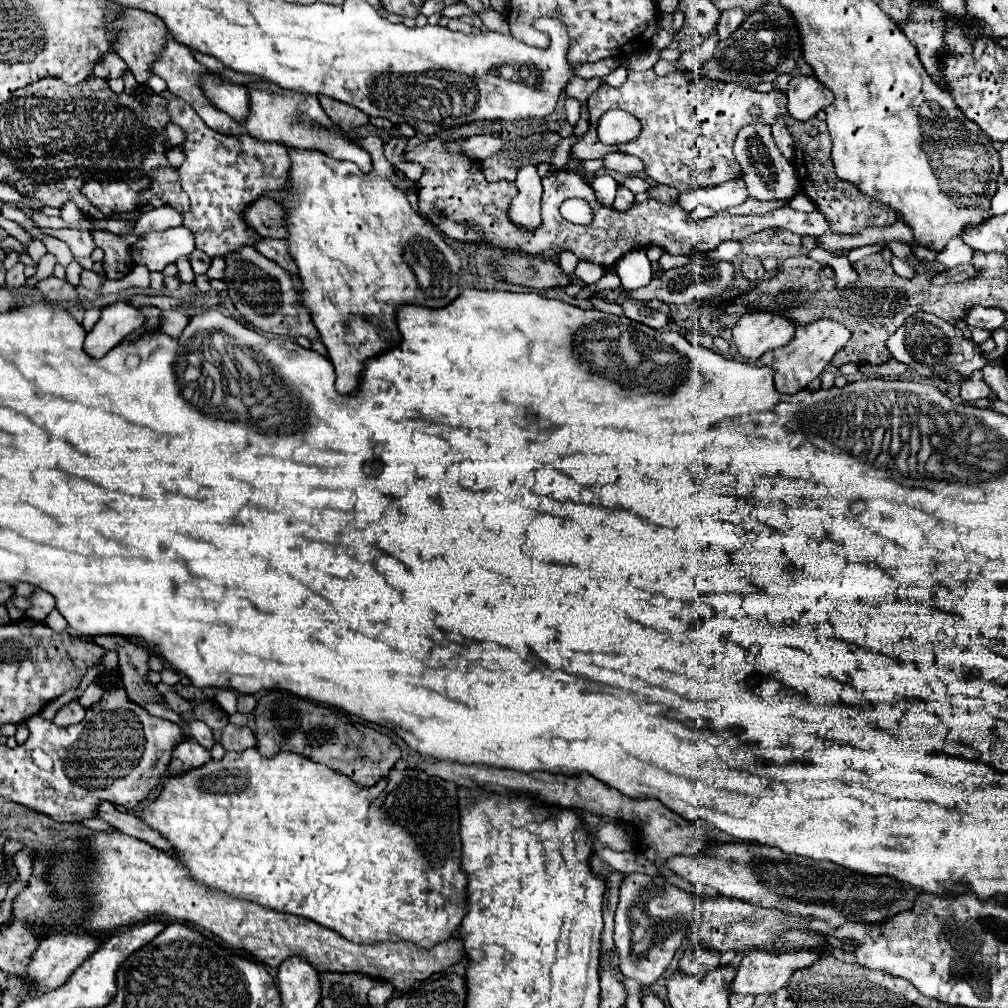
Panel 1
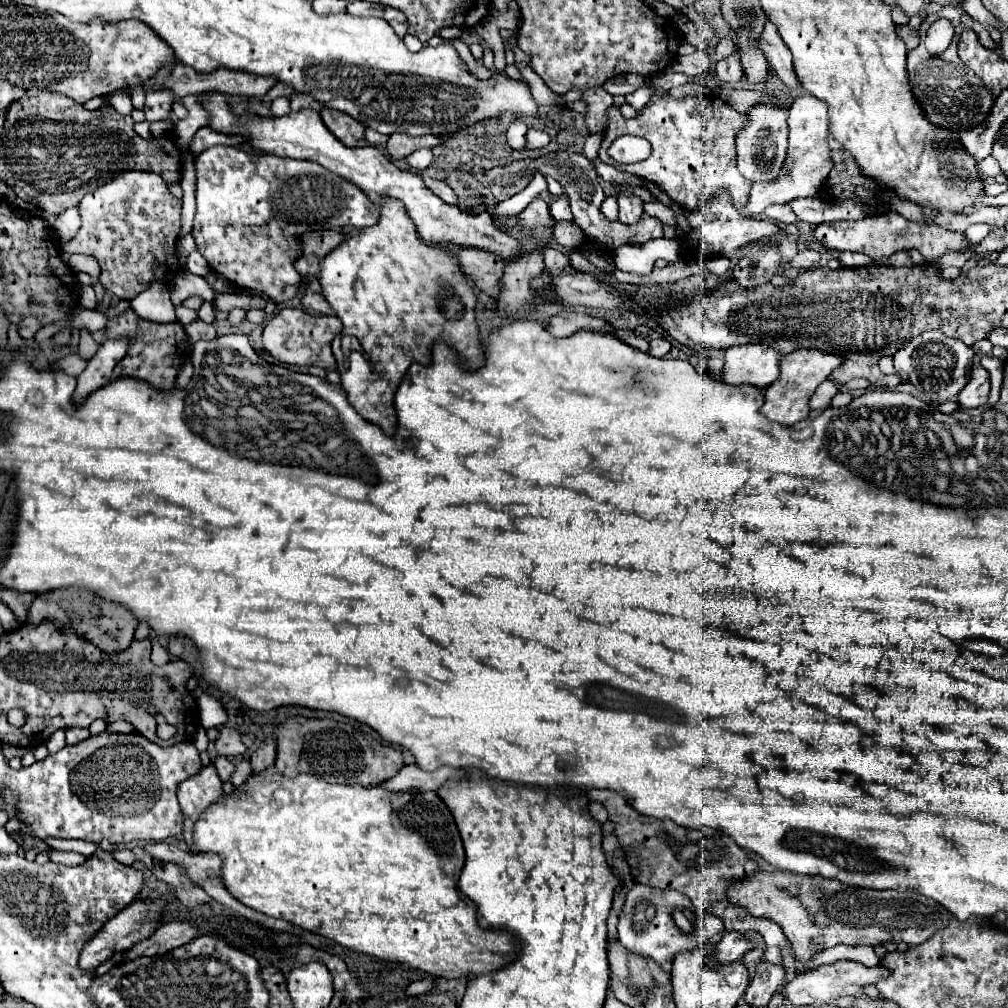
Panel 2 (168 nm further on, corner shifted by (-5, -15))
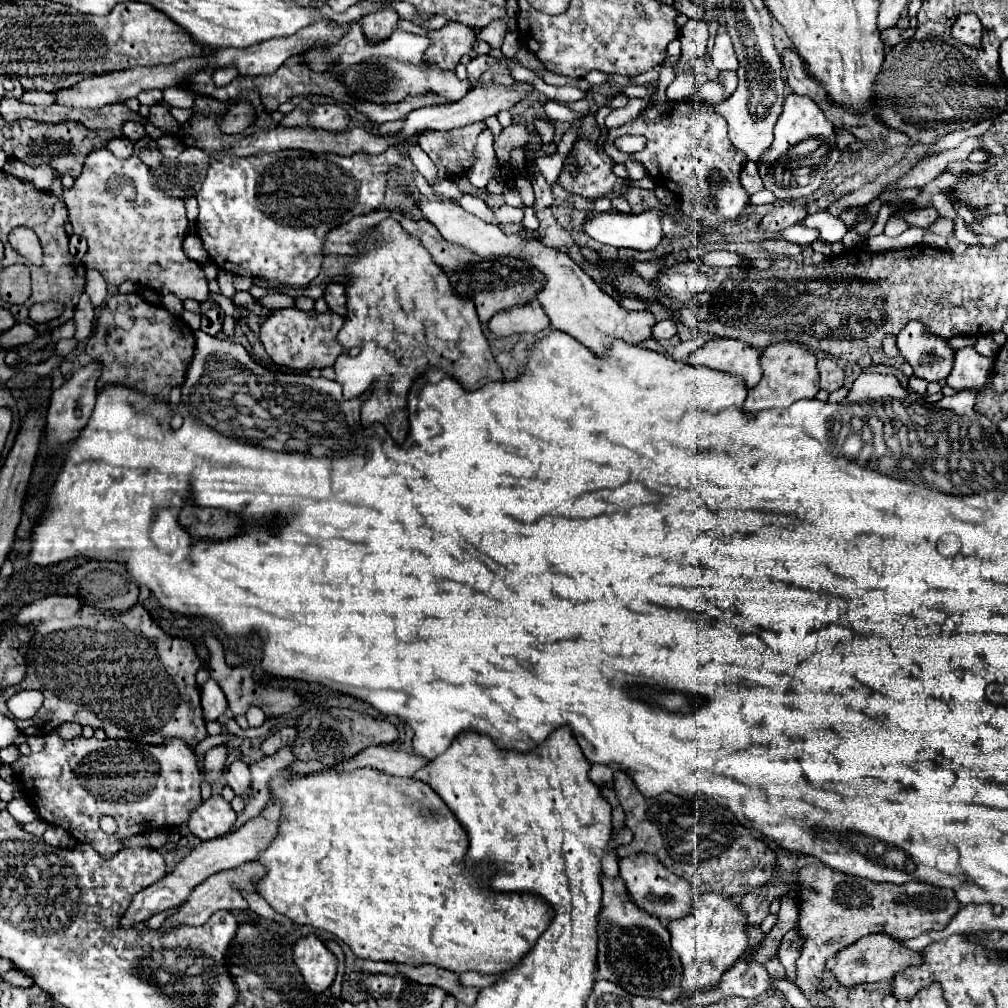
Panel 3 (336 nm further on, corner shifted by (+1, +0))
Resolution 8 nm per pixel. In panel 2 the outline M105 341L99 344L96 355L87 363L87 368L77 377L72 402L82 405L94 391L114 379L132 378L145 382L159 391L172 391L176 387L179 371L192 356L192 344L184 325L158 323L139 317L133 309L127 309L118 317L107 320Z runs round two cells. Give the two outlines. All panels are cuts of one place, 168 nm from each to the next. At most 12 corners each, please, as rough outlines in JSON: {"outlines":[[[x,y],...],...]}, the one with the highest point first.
{"outlines":[[[133,309],[107,320],[105,340],[125,339],[111,380],[176,387],[192,356],[184,325]],[[125,339],[105,340],[77,377],[72,402],[82,405],[110,383],[127,354]]]}

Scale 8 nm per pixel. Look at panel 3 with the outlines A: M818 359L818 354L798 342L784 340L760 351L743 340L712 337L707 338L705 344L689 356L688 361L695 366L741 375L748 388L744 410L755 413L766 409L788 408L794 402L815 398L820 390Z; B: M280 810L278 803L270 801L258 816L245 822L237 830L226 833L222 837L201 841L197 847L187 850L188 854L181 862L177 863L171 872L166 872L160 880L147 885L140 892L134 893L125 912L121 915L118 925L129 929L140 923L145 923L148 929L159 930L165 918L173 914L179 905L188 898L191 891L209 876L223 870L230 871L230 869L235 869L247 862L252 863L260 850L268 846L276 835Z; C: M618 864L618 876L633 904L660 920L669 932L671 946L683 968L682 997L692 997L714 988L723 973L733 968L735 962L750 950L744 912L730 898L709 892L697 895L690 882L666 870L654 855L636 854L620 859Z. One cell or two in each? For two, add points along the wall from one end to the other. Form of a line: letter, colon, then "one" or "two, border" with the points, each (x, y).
A: two, border (762, 351), (759, 360), (761, 368), (760, 379), (753, 387), (748, 389)
B: two, border (176, 908), (169, 907), (164, 911), (154, 913), (144, 922)
C: two, border (698, 895), (692, 910), (683, 917), (674, 918), (666, 927)

